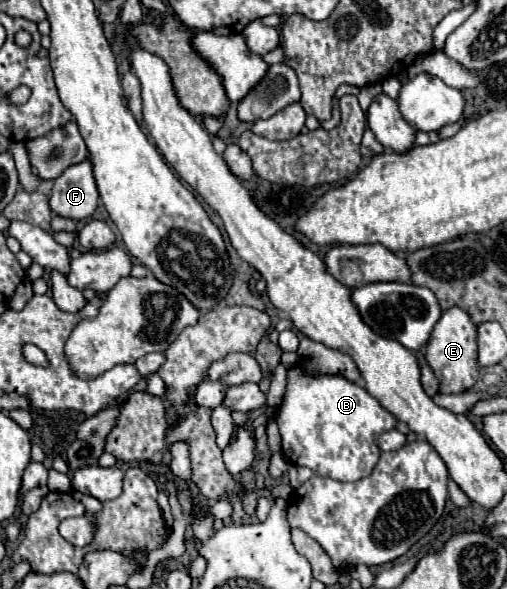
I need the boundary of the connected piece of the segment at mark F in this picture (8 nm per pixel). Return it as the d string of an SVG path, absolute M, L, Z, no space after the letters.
M89 160L69 166L59 178L53 180L49 208L57 216L83 220L95 212L97 202L99 192Z

